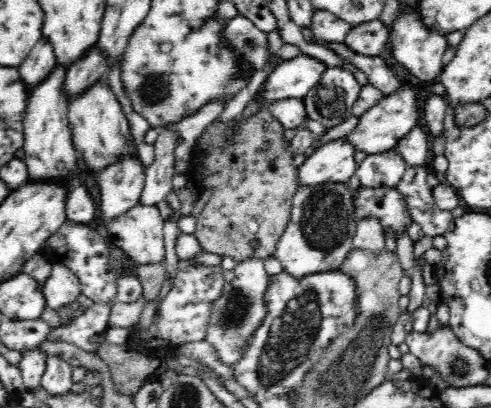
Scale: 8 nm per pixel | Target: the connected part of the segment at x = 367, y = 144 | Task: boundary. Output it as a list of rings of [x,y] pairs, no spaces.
[[[402,85],[399,90],[383,97],[381,102],[358,116],[357,126],[344,136],[344,140],[354,148],[359,158],[393,149],[400,138],[417,125],[417,118],[419,118],[417,100],[420,99],[417,95],[417,88],[419,87]]]

